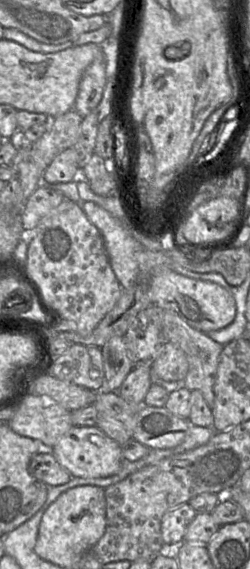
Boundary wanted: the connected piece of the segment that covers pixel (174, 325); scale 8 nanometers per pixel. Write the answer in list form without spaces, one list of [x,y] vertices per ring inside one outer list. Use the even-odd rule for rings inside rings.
[[[166,309],[161,313],[161,327],[166,340],[174,343],[174,345],[178,345],[186,354],[189,369],[186,378],[184,379],[184,387],[190,391],[200,391],[206,403],[213,408],[214,384],[219,357],[224,345],[214,341],[206,333],[193,328],[177,313],[169,309]]]

